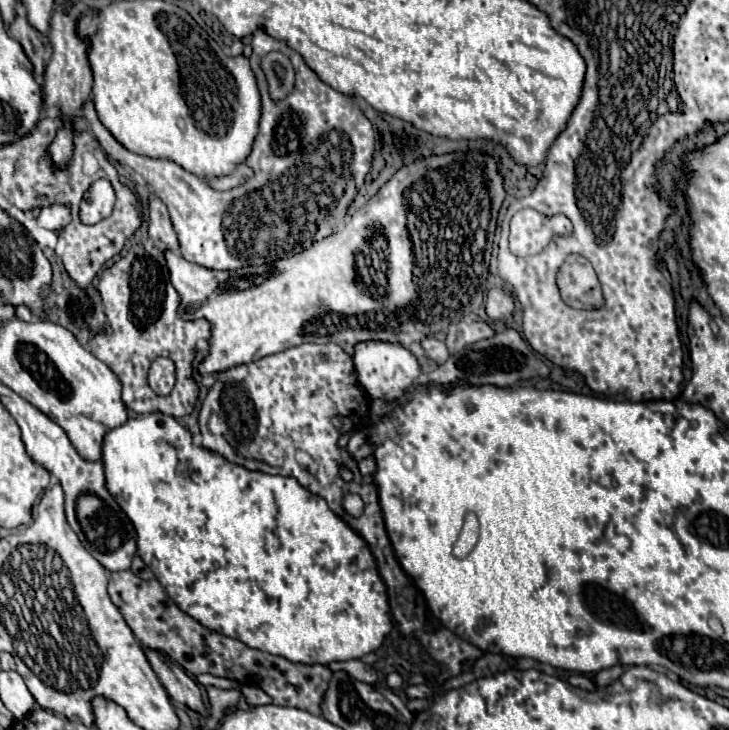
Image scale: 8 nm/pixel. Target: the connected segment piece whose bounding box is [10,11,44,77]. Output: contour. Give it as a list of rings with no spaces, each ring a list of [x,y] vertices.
[[[18,11],[16,21],[10,25],[10,33],[22,45],[26,57],[32,61],[34,75],[40,77],[44,73],[44,45],[40,41],[40,33],[28,23],[28,19],[26,19],[26,15],[22,15],[22,11]]]

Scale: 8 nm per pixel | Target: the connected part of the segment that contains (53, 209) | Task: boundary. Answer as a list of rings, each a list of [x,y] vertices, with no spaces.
[[[48,205],[48,207],[42,207],[40,215],[38,215],[38,223],[46,229],[52,229],[52,231],[58,231],[62,227],[66,227],[70,223],[70,207],[66,205]]]

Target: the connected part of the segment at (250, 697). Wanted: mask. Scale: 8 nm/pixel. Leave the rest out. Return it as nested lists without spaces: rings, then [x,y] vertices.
[[[244,685],[242,693],[244,693],[244,697],[246,697],[246,701],[250,705],[268,705],[268,703],[272,703],[272,699],[260,687],[248,687],[248,685]]]

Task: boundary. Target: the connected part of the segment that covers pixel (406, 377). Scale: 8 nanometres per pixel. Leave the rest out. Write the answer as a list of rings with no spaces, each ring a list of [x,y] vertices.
[[[366,341],[354,347],[354,367],[360,385],[370,393],[372,399],[396,399],[400,397],[420,375],[418,363],[410,351],[402,345],[382,343],[382,341]]]

